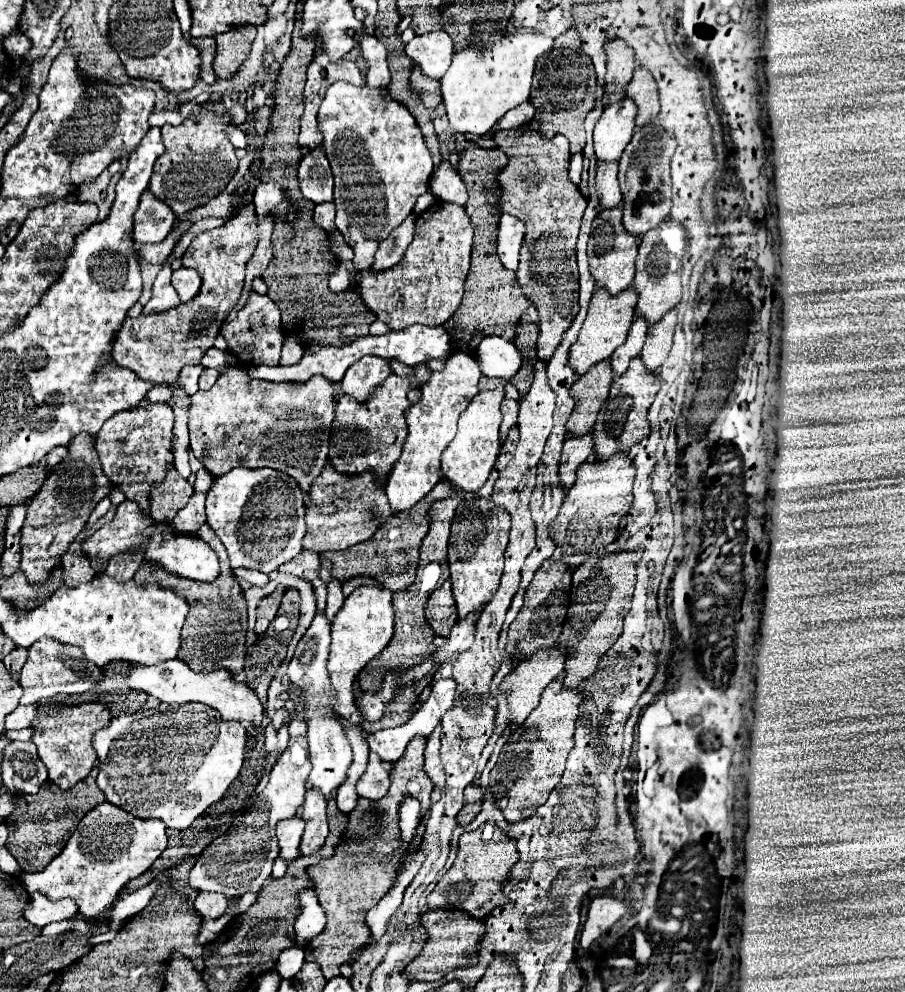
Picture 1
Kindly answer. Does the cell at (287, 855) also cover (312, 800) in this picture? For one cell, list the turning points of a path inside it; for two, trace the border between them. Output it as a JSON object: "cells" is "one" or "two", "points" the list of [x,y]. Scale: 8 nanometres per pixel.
{"cells":"two","points":[[298,815],[304,820],[305,823],[304,834],[302,835],[300,845],[301,855]]}

